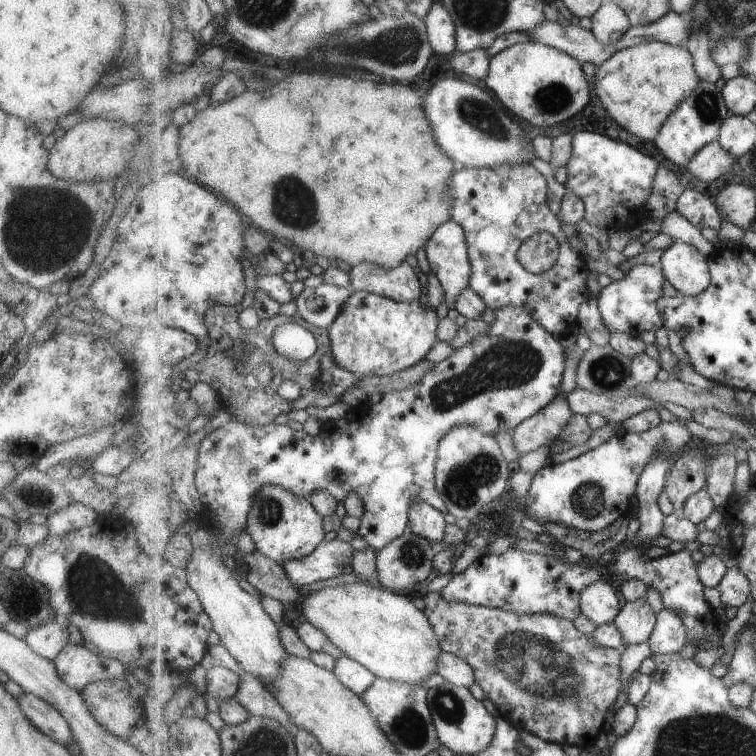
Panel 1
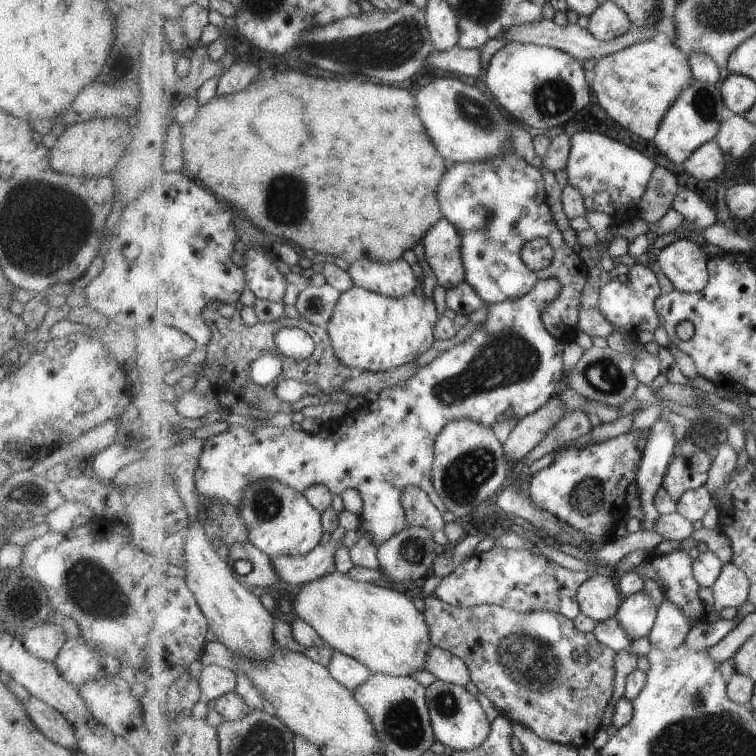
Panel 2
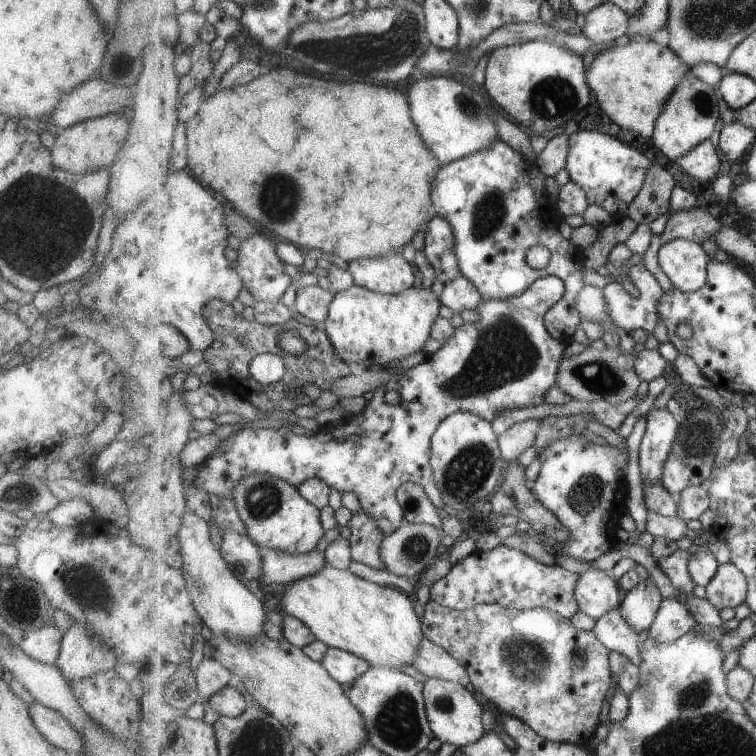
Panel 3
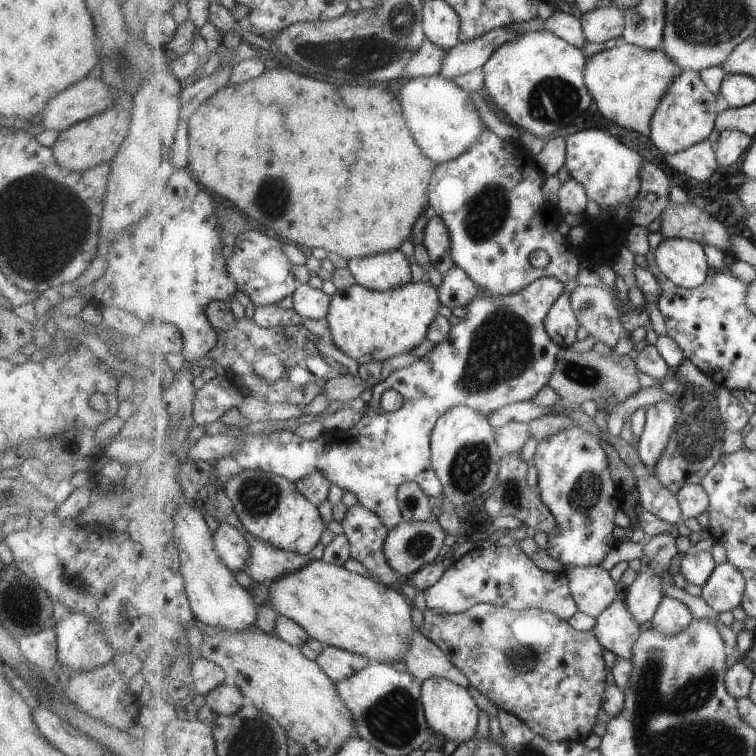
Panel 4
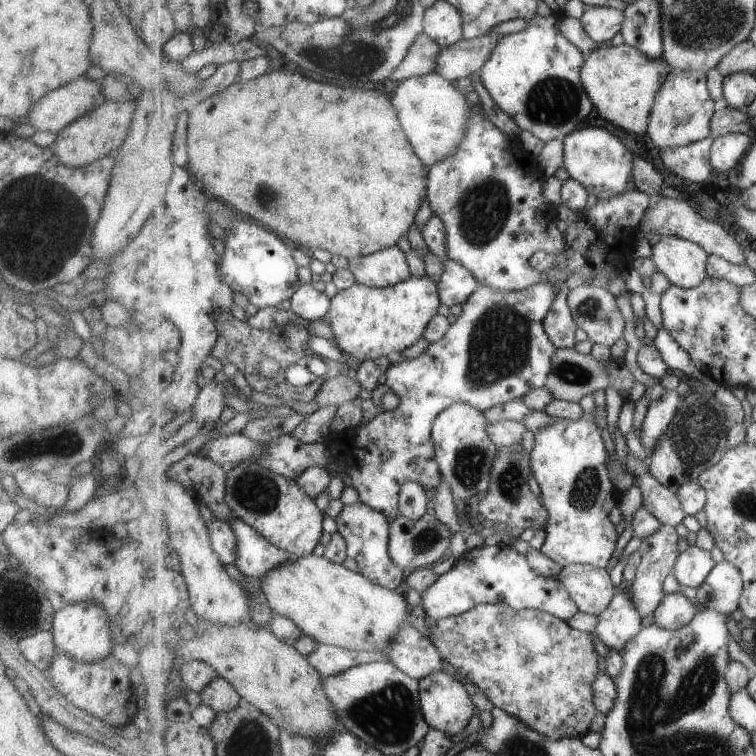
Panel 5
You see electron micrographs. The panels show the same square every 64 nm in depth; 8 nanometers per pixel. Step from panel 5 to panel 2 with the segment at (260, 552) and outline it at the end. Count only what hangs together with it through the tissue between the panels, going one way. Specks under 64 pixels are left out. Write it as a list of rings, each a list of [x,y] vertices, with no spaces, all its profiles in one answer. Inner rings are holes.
[[[329,540],[328,543],[317,545],[309,554],[303,556],[294,554],[271,556],[271,564],[281,581],[302,587],[336,571],[335,550],[341,544],[342,540]]]

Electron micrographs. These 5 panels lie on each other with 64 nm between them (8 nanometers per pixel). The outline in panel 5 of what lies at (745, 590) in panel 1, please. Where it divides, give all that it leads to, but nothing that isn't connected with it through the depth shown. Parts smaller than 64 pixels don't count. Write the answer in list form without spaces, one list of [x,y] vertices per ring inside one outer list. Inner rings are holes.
[[[724,560],[717,563],[707,580],[697,588],[695,600],[705,608],[729,614],[739,606],[743,589],[741,570]]]

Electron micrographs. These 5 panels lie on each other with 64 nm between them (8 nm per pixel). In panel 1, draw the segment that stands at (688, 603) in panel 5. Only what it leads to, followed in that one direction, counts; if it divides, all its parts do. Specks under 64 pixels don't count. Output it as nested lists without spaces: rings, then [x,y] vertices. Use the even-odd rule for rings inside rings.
[[[663,607],[656,618],[649,646],[652,654],[677,654],[688,642],[687,628],[675,610]]]

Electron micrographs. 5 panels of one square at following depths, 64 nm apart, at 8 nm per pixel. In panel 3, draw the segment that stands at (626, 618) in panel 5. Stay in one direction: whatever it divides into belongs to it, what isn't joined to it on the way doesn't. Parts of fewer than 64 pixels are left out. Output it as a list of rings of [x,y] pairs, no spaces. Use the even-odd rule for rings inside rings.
[[[619,607],[599,618],[593,631],[597,638],[600,638],[601,642],[609,647],[609,650],[619,652],[626,656],[630,663],[639,666],[641,663],[639,632],[635,630],[635,626],[631,626],[625,620]]]

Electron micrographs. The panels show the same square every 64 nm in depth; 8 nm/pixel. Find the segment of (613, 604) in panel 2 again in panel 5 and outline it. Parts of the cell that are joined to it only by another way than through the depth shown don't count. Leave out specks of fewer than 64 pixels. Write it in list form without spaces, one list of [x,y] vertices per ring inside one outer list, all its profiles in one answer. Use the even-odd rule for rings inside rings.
[[[572,564],[563,567],[557,578],[568,588],[578,610],[600,616],[616,597],[612,574],[593,565]]]

